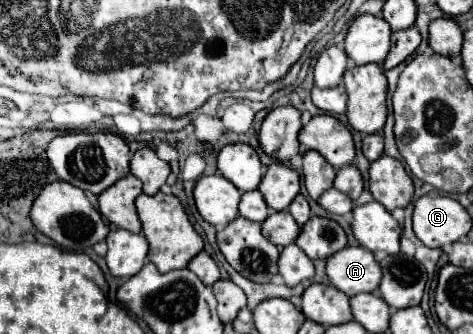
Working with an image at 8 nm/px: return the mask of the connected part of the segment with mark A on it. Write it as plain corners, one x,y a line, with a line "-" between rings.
346,246
332,254
326,262
326,274
330,284
346,296
374,292
382,278
382,270
374,260
374,254
362,246

